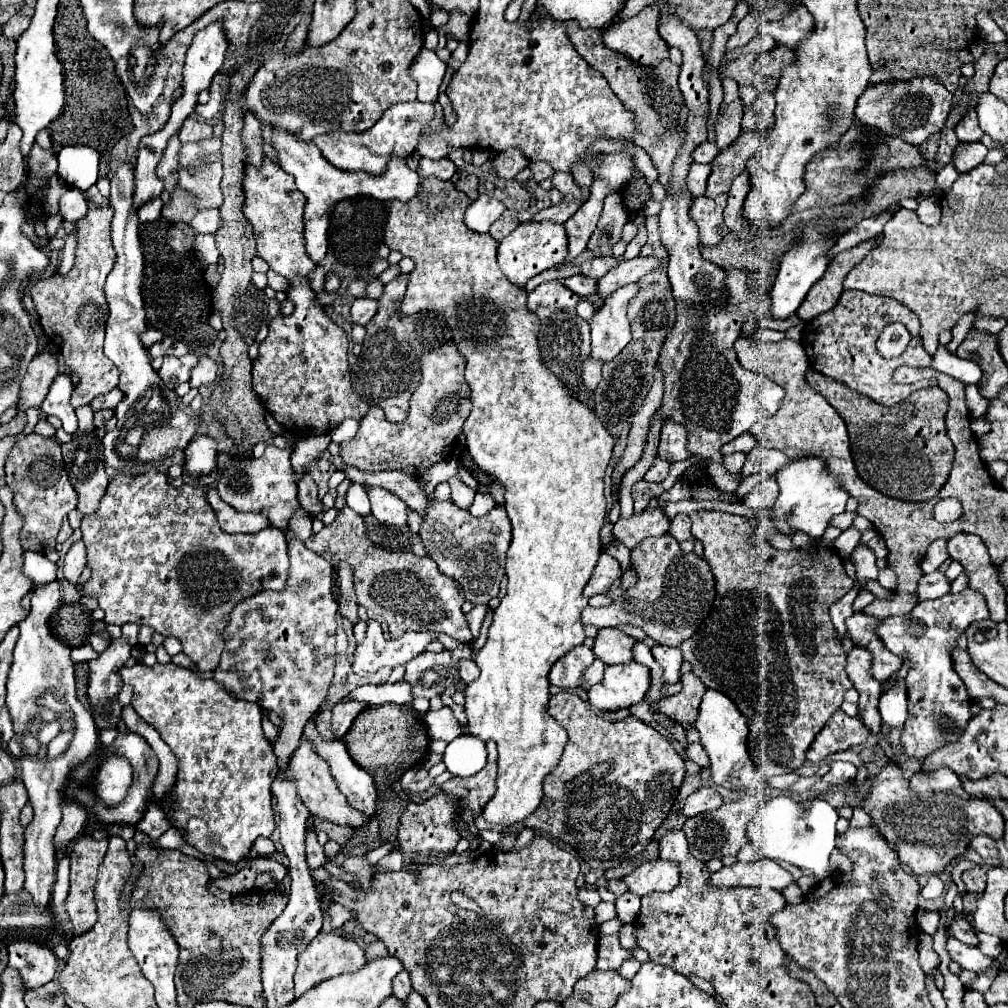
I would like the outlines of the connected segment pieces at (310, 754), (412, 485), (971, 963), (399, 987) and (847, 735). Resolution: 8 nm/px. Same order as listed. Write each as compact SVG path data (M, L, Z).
M303 740L299 744L299 750L295 750L295 758L291 758L291 770L287 772L287 778L295 778L297 794L303 800L303 804L307 806L311 816L321 818L321 820L329 820L339 826L351 826L351 828L361 828L367 824L367 820L369 820L367 814L349 806L347 798L335 786L335 780L329 774L327 762L323 762L323 758L319 758L315 754L315 750L311 750L311 746L307 746L307 742L303 742Z
M379 472L379 486L399 496L409 508L417 510L423 516L427 510L427 496L419 490L417 480L405 472Z
M947 936L947 944L945 944L949 956L953 962L957 962L961 968L965 970L973 970L973 972L981 972L985 968L989 968L993 964L993 958L983 956L975 946L967 946L959 940L955 940L953 936Z
M401 970L395 978L393 978L393 996L399 1000L405 1000L407 994L411 992L411 980L409 974L405 970Z
M837 710L813 740L807 758L819 764L829 754L859 746L867 742L867 738L869 738L869 730L863 726L861 720L847 716L843 710Z

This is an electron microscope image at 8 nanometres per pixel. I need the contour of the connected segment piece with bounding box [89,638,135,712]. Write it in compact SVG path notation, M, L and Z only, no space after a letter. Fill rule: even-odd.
M117 638L111 640L109 648L97 660L89 662L89 698L93 708L101 712L109 710L109 698L115 698L123 686L119 668L131 658L133 648L125 638Z

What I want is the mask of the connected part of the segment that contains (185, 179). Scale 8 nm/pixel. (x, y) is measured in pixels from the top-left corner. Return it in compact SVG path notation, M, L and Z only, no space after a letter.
M217 136L183 144L179 150L179 186L199 198L197 208L219 208L223 202L219 182L221 182L221 142Z

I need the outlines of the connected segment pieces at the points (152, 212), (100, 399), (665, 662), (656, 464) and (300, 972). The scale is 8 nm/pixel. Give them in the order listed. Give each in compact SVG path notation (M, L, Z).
M161 200L147 202L147 206L141 208L139 222L155 222L155 220L161 216L161 208L163 208L163 202L161 202Z
M113 388L111 392L103 394L103 396L97 396L93 402L91 402L91 408L93 410L101 410L101 408L109 408L109 410L115 410L117 404L121 402L121 390L119 388Z
M657 644L657 646L651 648L651 652L653 652L653 658L657 660L657 664L659 664L661 670L663 670L663 680L665 680L667 684L679 682L679 678L681 678L679 668L681 668L681 664L683 664L683 658L681 658L681 654L679 654L679 648L669 648L669 646Z
M659 454L655 456L653 460L653 466L647 470L647 474L643 476L643 480L647 482L663 482L669 474L669 468L671 468L671 462L665 462Z
M321 930L311 940L307 950L303 954L299 954L297 962L299 964L297 964L297 970L295 970L295 998L299 994L303 994L305 990L309 990L311 986L315 986L315 982L323 982L323 978L333 978L333 976L339 976L343 972L357 970L365 962L365 952L363 952L359 942L355 942L351 938L343 938L343 936L335 934L335 932Z

